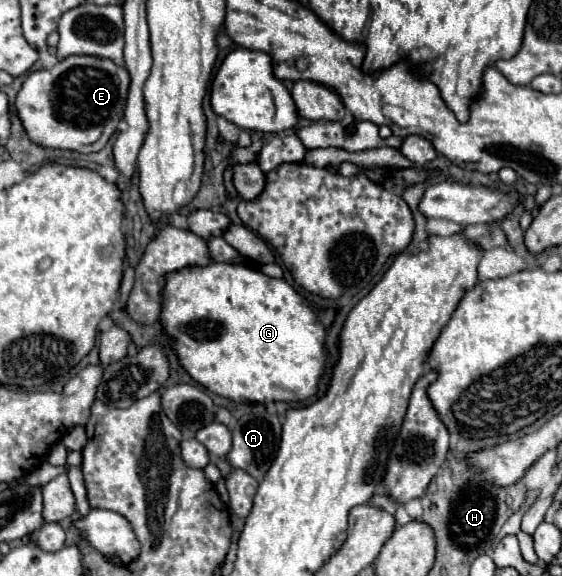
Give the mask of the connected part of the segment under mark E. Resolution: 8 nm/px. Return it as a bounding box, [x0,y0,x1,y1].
[17,55,129,153]

